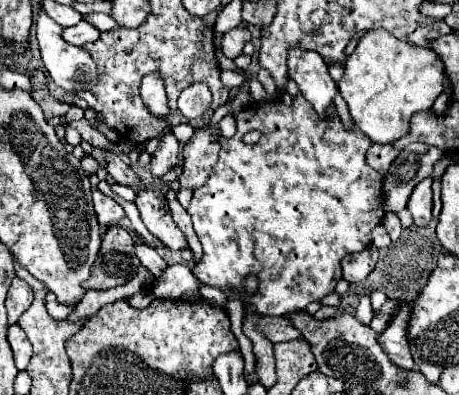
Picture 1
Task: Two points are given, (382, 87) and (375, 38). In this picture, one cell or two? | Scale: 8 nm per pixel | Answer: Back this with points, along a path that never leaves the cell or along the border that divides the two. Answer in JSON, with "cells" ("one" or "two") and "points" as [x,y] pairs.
{"cells":"one","points":[[383,62]]}

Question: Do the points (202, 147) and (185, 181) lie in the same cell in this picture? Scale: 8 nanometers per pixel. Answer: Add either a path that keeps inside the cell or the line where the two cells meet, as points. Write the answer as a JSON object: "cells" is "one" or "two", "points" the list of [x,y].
{"cells":"one","points":[[192,167]]}

